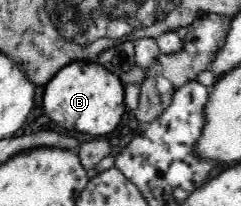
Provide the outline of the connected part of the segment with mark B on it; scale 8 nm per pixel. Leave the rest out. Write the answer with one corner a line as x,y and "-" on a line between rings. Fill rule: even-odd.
80,61
69,64
45,84
45,110
47,116
65,130
75,130
89,136
108,135
117,130
127,113
125,93
128,92
121,77
97,63

